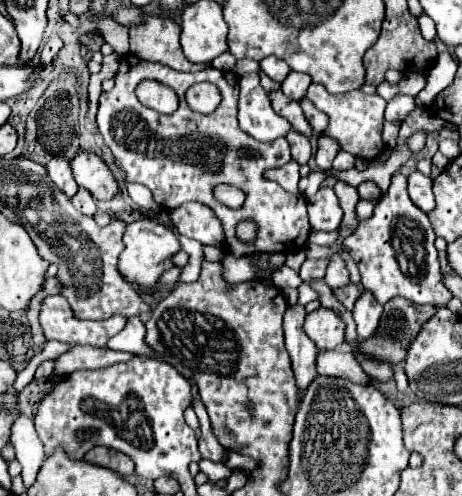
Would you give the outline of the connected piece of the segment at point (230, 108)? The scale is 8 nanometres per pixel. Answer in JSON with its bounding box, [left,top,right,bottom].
[97,57,311,257]

